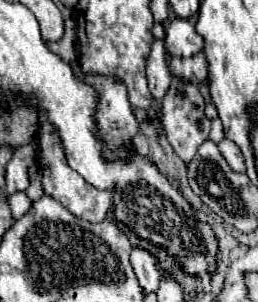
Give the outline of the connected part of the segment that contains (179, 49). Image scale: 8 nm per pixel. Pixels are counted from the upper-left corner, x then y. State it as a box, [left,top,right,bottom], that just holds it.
[165,19,203,57]

